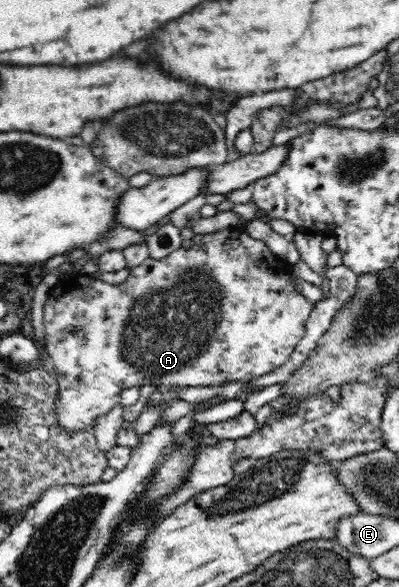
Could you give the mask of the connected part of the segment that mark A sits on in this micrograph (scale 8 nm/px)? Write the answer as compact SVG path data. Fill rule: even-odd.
M230 227L213 233L196 234L190 240L183 240L181 247L162 260L148 257L142 264L130 269L130 276L124 284L107 284L89 276L88 274L69 275L58 280L60 284L54 286L47 294L44 302L43 336L45 345L40 346L45 356L52 357L56 383L58 383L58 398L54 402L58 425L70 434L80 434L86 430L92 431L98 418L107 414L116 404L121 402L121 393L124 388L134 384L156 384L159 389L177 386L218 386L228 380L248 382L258 376L272 372L290 359L299 341L304 336L304 326L307 324L314 304L311 304L297 291L291 277L292 266L274 256L260 240L254 240L245 231L245 227Z

